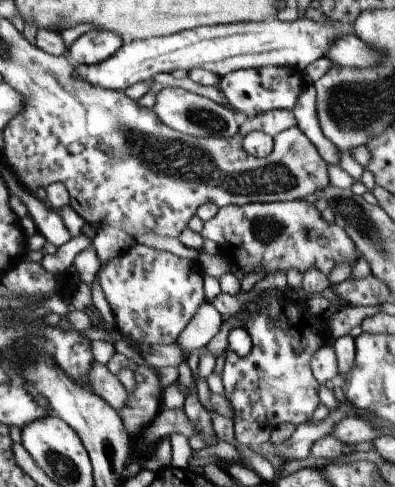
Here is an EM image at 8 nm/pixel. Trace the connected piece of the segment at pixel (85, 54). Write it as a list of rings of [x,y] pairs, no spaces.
[[[106,29],[90,30],[80,35],[66,49],[73,65],[95,65],[112,56],[123,45],[116,33]]]

